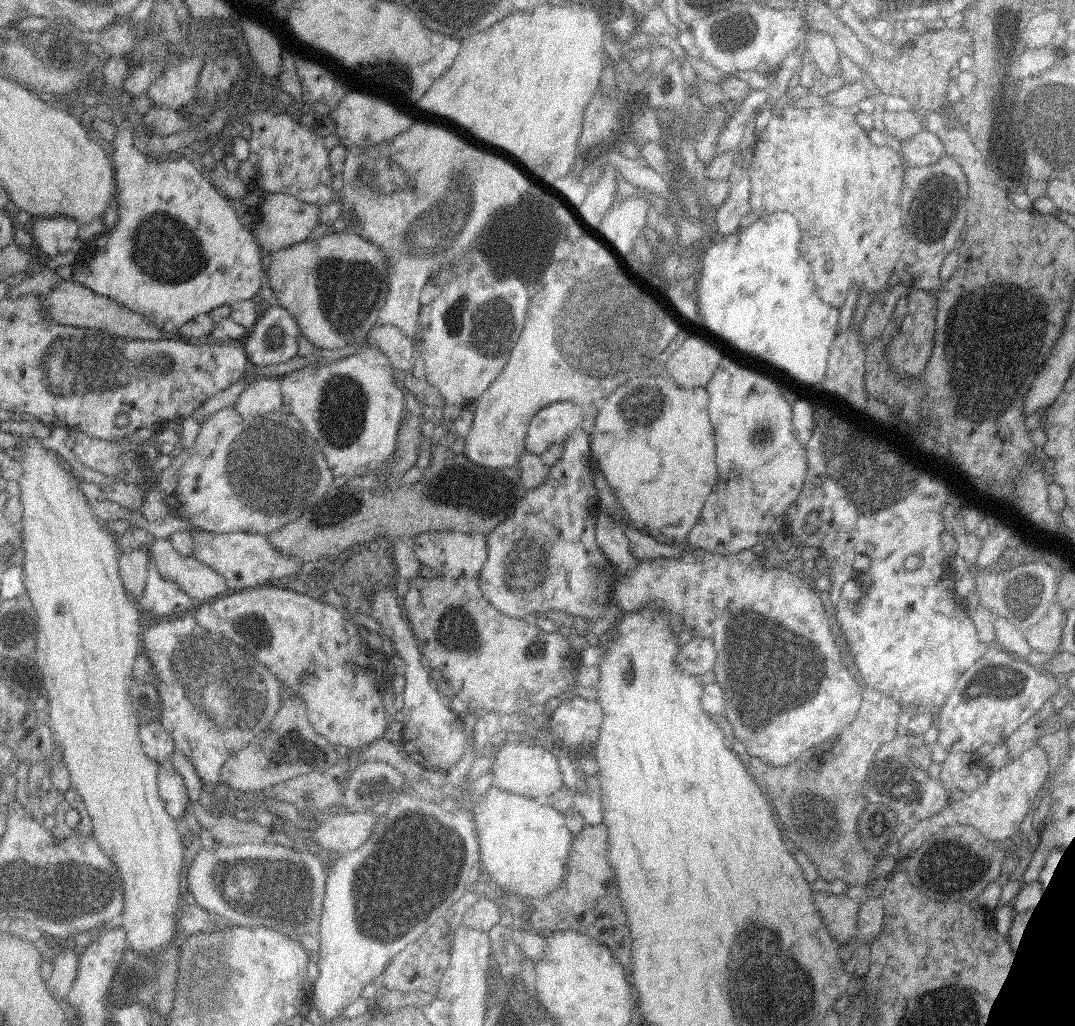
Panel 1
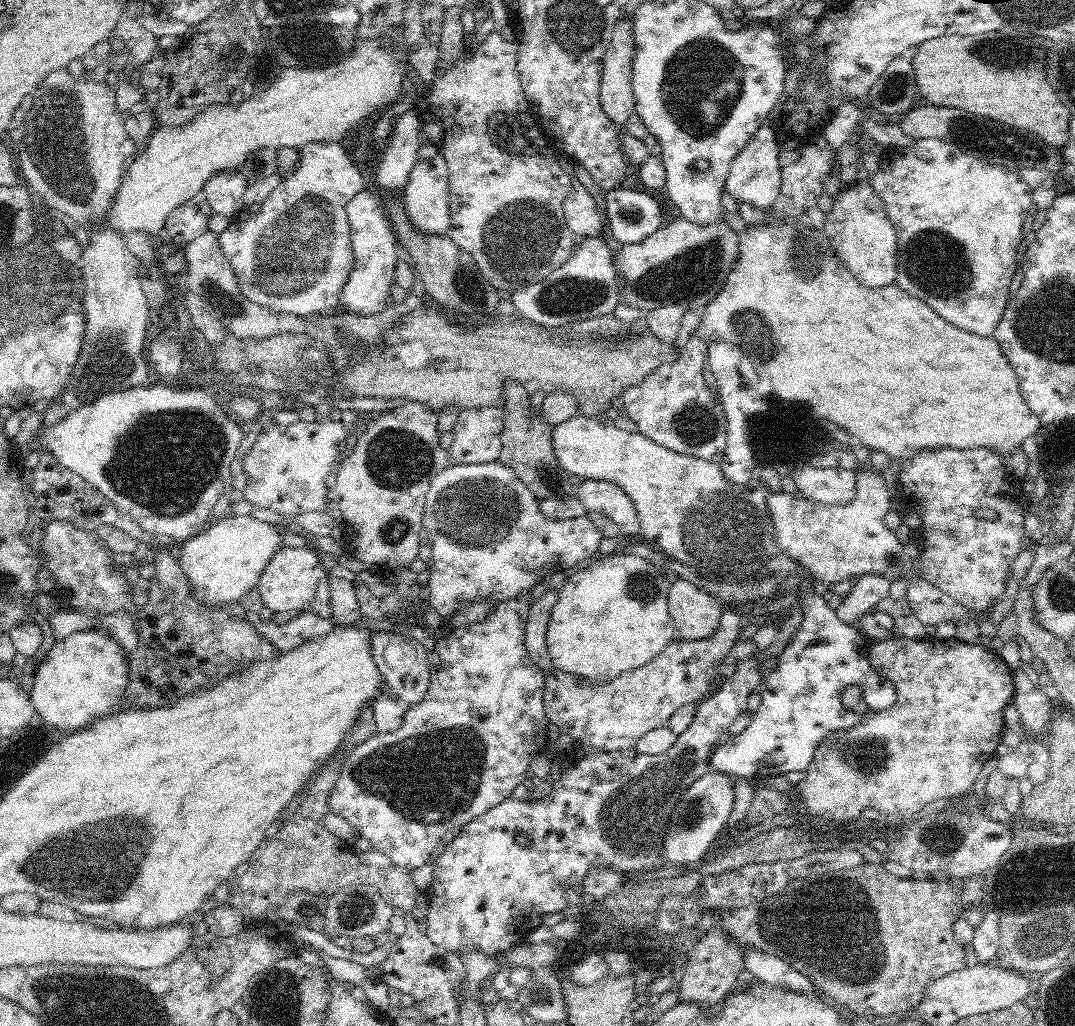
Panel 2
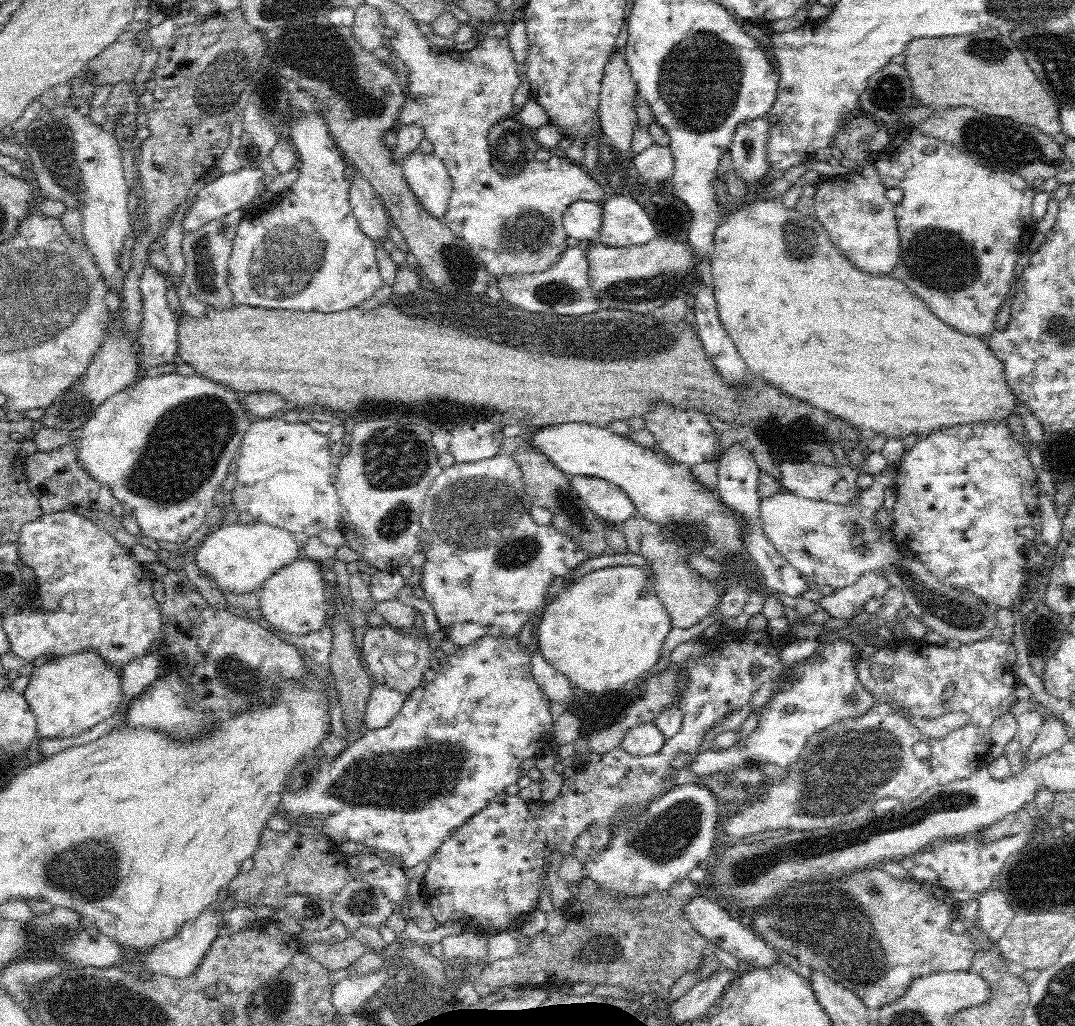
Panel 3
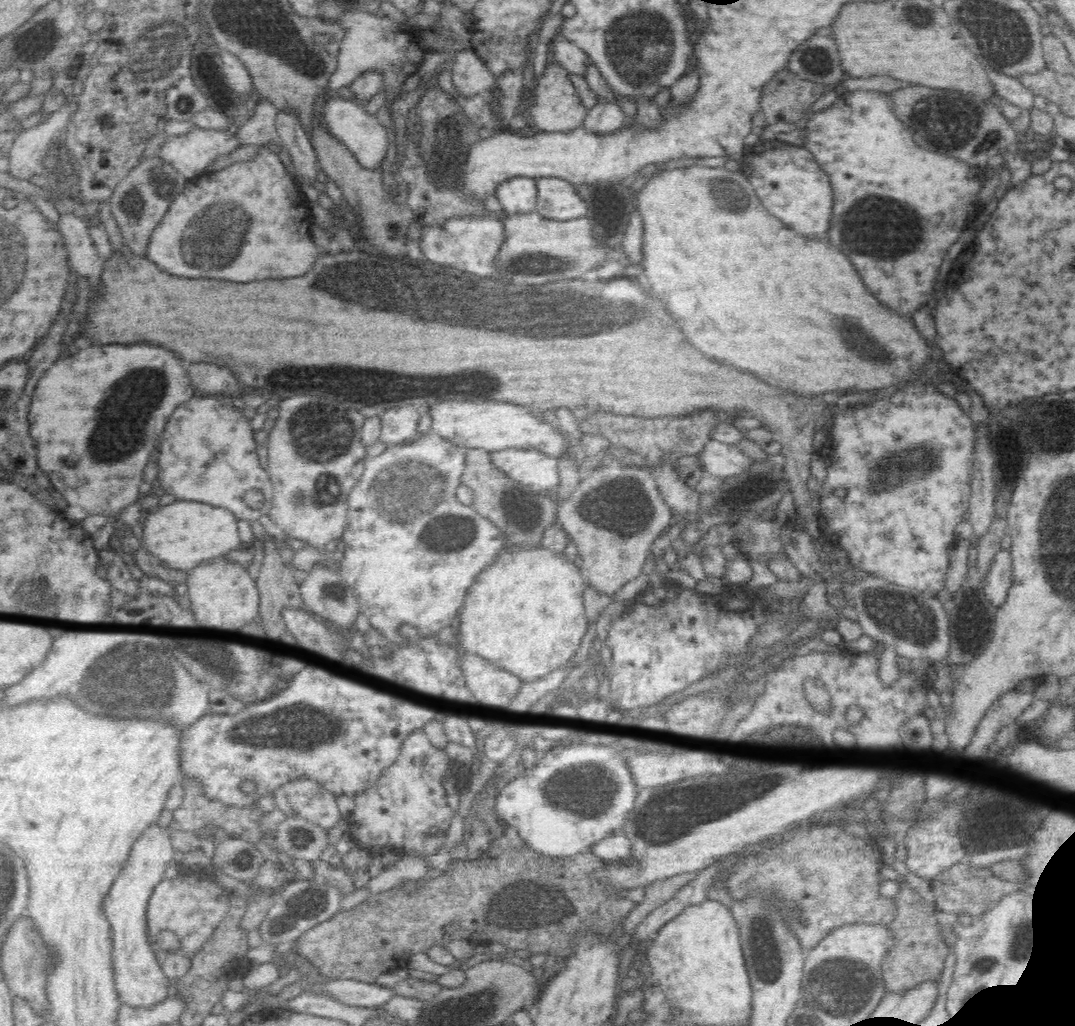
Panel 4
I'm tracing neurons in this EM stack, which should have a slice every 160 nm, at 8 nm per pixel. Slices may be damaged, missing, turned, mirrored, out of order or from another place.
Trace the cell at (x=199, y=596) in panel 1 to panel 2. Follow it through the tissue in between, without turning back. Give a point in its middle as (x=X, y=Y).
(x=400, y=156)

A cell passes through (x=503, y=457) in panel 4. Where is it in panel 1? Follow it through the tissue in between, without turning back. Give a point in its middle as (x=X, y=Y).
(x=554, y=422)

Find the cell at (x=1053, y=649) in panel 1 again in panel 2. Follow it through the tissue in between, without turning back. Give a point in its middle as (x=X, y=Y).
(x=505, y=1017)

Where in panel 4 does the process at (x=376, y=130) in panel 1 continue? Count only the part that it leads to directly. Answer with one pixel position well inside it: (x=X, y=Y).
(x=794, y=188)

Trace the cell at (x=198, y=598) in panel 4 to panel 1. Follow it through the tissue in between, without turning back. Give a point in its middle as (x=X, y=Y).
(x=534, y=771)

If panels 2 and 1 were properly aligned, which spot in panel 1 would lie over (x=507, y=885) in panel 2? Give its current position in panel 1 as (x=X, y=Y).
(x=904, y=611)

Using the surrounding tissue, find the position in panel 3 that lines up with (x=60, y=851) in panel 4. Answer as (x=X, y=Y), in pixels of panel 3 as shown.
(x=129, y=911)

